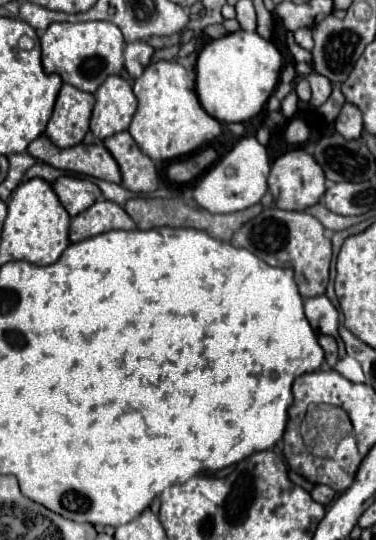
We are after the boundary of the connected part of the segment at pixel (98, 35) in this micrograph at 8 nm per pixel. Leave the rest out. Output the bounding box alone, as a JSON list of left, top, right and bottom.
[39,22,125,92]

